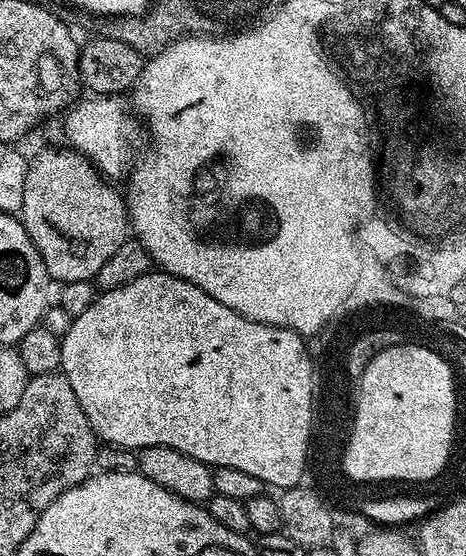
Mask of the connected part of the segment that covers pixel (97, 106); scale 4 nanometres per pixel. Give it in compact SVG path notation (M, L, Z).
M90 95L85 99L79 100L77 103L70 106L69 109L65 110L64 116L61 118L62 121L62 133L66 136L65 144L67 146L73 147L78 150L79 153L83 153L84 156L90 158L90 162L96 166L98 172L102 174L103 177L107 179L115 179L114 177L125 178L129 174L132 168L132 157L130 161L130 113L131 110L128 108L126 110L126 105L122 102L123 98L118 95Z

